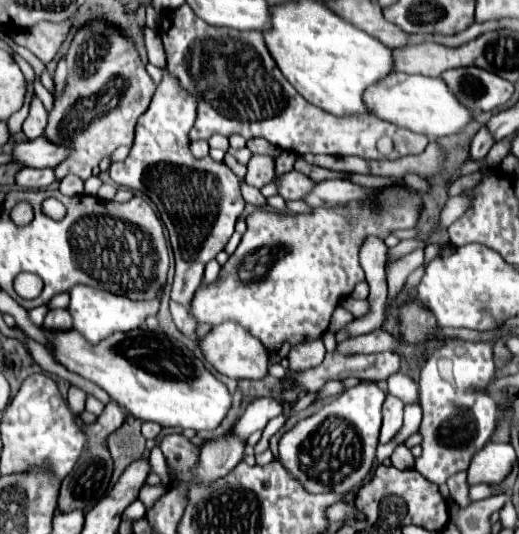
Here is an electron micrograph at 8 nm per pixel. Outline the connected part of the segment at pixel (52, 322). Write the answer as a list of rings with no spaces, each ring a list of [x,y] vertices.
[[[55,308],[47,312],[47,320],[43,322],[43,330],[71,330],[73,320],[67,308]]]

